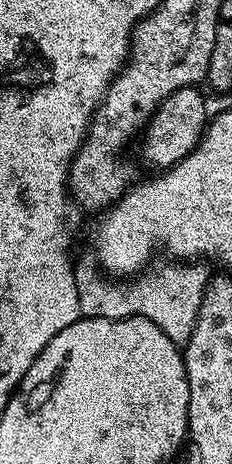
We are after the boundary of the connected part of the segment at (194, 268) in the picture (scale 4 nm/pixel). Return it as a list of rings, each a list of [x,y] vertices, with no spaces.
[[[92,255],[85,256],[81,261],[74,263],[71,268],[71,275],[75,278],[75,286],[77,287],[77,311],[82,317],[90,316],[91,318],[111,318],[112,320],[122,320],[128,316],[142,316],[151,322],[155,322],[155,326],[159,326],[159,330],[163,330],[163,334],[167,334],[167,338],[171,338],[171,342],[175,342],[178,346],[185,345],[191,338],[191,334],[195,330],[195,322],[199,314],[199,306],[203,302],[203,294],[211,279],[211,272],[208,272],[206,265],[201,262],[165,262],[169,264],[161,264],[154,272],[138,275],[128,284],[125,278],[110,278],[103,274],[96,259]]]

